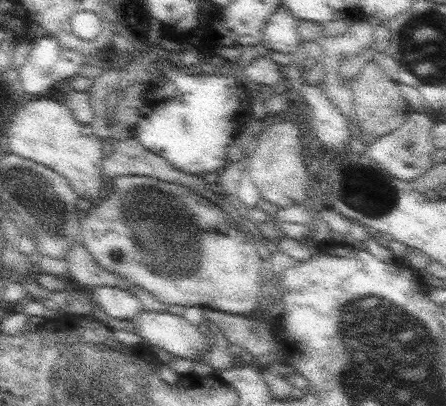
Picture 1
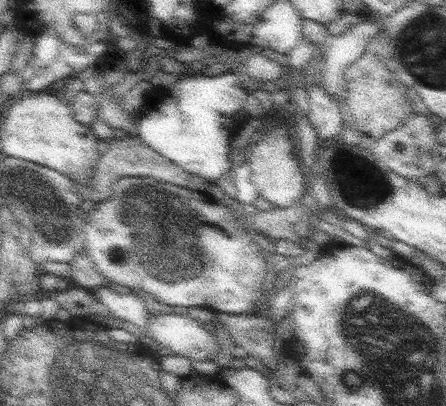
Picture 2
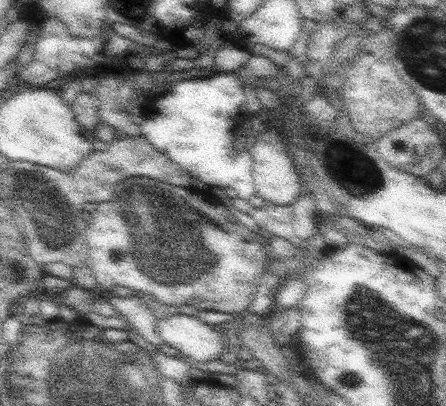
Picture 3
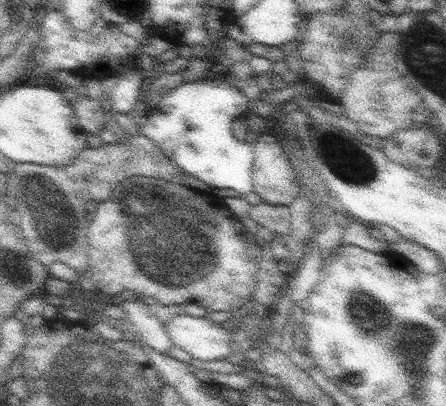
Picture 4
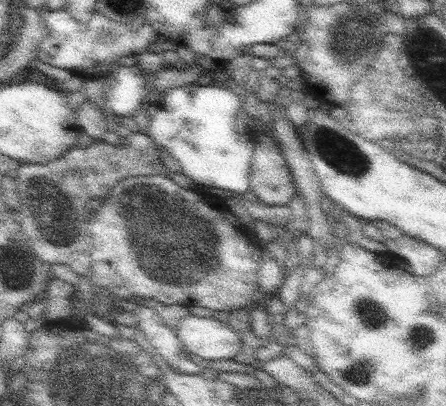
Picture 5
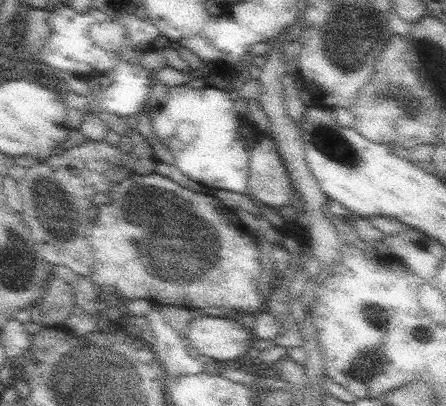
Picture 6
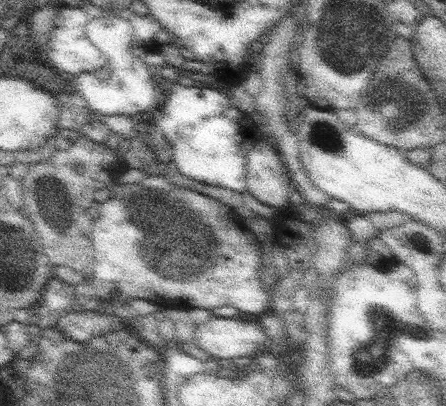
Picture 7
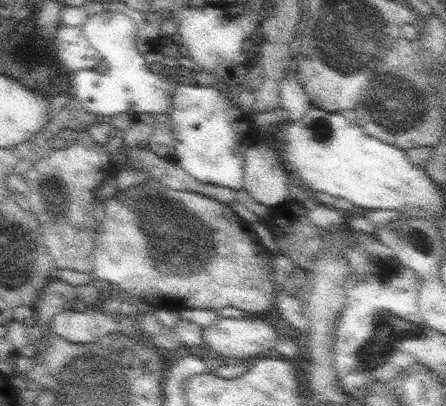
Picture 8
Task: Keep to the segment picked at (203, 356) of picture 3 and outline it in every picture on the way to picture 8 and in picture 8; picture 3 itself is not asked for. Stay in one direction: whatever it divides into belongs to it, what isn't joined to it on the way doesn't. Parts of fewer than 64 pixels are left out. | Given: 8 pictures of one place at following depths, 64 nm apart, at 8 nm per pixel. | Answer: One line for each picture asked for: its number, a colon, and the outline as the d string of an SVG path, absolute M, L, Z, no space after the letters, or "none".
4: M185 312L165 324L167 338L173 348L179 348L183 358L225 360L233 350L231 332L207 318L193 318Z
5: M189 314L173 330L175 330L179 344L185 348L185 352L199 356L201 362L205 362L205 360L231 360L241 348L241 332L231 330L227 326L227 322L221 322L215 318L197 318L197 316Z
6: M201 316L193 318L185 332L185 340L199 354L209 356L213 360L237 360L257 338L253 328L241 328L231 316Z
7: M211 318L195 328L195 344L197 348L205 350L209 358L239 358L239 356L253 356L257 348L265 344L265 340L271 340L255 318Z
8: M243 316L243 318L219 318L211 326L203 330L203 346L211 350L215 356L223 358L241 358L241 360L255 360L259 356L271 356L271 346L275 340L279 340L283 334L279 328L271 326L263 316Z

